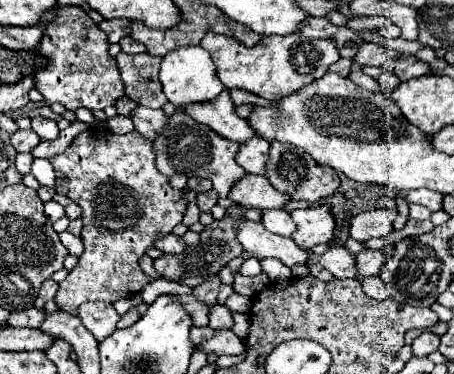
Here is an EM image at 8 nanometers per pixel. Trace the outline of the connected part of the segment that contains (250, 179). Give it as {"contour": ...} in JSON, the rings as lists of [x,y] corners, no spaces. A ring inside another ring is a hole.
{"contour":[[[246,175],[242,177],[228,193],[228,199],[242,207],[256,207],[256,209],[282,209],[284,203],[290,201],[286,193],[276,191],[266,177]]]}

